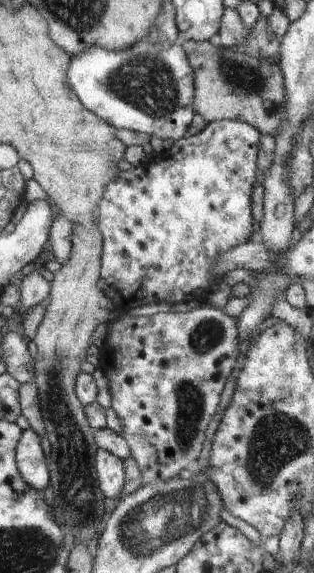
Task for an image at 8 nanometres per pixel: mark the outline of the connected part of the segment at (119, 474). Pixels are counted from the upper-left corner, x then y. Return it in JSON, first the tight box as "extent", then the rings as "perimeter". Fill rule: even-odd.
{"extent":[96,448,125,499],"perimeter":[[[97,448],[96,468],[101,491],[106,499],[120,499],[125,489],[125,461],[108,453],[106,449]]]}

